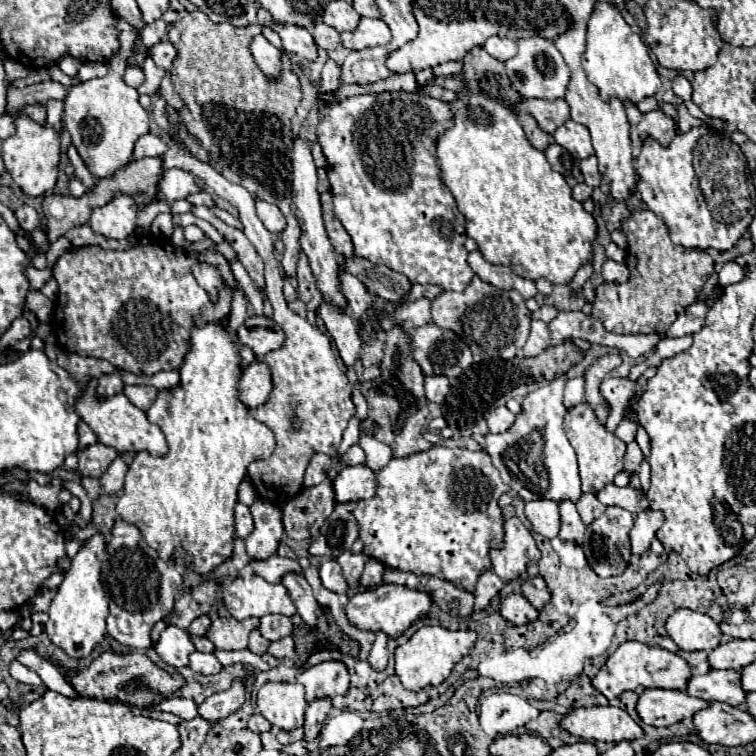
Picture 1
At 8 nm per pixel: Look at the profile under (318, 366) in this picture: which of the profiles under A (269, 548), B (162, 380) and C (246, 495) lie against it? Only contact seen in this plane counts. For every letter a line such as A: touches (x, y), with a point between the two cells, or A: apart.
A: touches (270, 500)
B: apart
C: touches (253, 486)

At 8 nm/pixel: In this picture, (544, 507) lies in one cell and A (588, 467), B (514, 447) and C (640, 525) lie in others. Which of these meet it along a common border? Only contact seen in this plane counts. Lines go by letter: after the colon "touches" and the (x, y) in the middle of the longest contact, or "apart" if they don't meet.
A: apart
B: touches (543, 498)
C: apart

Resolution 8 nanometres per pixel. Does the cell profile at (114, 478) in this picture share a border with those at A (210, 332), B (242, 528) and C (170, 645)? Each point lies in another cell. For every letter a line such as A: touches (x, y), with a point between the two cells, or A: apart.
A: touches (124, 480)
B: apart
C: apart

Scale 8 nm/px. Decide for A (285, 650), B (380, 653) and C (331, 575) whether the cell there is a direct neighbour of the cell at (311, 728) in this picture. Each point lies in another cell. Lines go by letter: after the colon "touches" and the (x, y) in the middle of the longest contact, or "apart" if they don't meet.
A: apart
B: apart
C: apart

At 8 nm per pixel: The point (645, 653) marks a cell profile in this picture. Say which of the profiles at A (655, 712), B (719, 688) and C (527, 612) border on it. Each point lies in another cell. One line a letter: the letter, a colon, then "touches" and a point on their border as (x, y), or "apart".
A: touches (660, 688)
B: touches (687, 681)
C: apart

